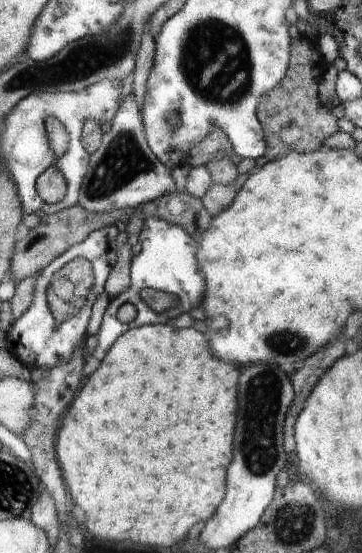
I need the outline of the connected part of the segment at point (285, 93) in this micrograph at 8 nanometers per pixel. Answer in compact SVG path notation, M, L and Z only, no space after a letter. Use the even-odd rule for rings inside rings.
M297 37L292 40L290 59L285 78L280 83L264 93L258 99L256 117L262 125L264 139L266 139L268 150L266 151L267 162L285 157L290 151L298 153L317 151L322 147L322 141L334 133L338 133L337 120L330 112L330 107L320 103L318 99L318 84L325 72L325 62L320 54L319 47L314 41ZM284 127L298 127L300 137L292 143L284 143L280 138L280 131Z

